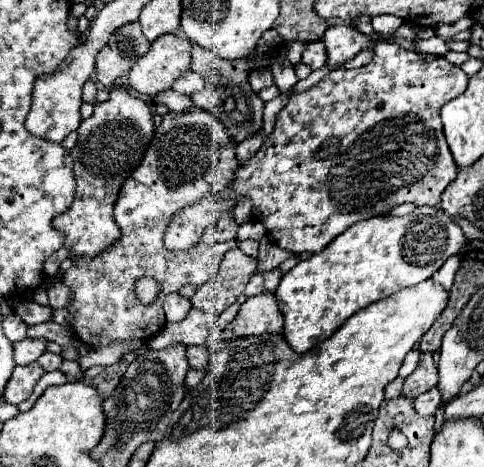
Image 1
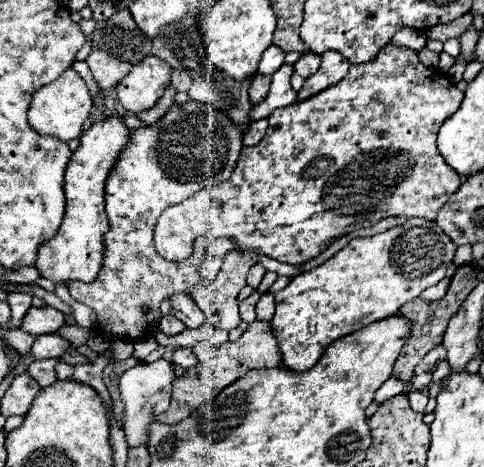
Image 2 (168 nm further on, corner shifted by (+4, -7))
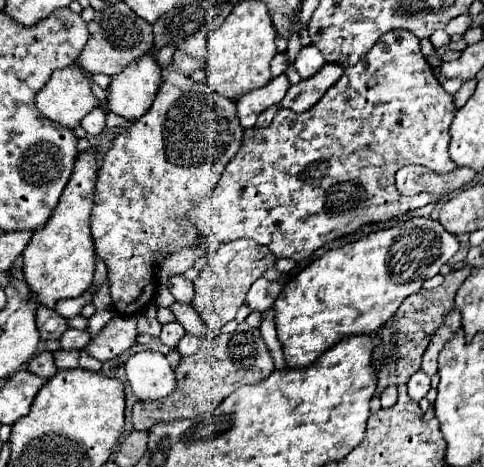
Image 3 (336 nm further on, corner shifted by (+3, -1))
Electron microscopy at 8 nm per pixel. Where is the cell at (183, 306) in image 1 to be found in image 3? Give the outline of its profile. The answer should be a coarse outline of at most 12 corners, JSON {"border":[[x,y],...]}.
{"border":[[179,321],[163,325],[161,341],[175,347],[185,335]]}

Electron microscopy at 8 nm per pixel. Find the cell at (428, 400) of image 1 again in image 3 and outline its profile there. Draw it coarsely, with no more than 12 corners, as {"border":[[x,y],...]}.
{"border":[[423,371],[409,379],[407,389],[413,401],[421,401],[431,389]]}

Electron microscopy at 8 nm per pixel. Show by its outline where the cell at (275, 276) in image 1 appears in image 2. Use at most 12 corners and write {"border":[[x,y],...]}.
{"border":[[264,293],[256,305],[256,319],[272,321],[274,295]]}

